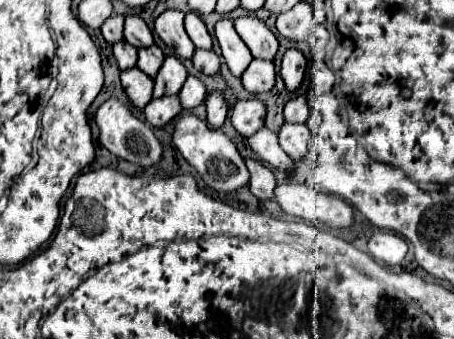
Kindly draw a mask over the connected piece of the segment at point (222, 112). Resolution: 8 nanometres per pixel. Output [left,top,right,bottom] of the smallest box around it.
[206,91,228,129]

